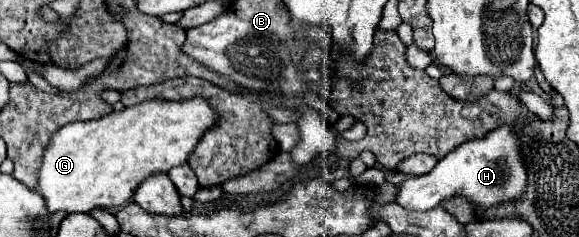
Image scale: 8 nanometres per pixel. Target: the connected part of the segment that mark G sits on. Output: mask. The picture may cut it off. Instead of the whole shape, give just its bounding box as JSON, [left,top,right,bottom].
[38,97,218,213]

